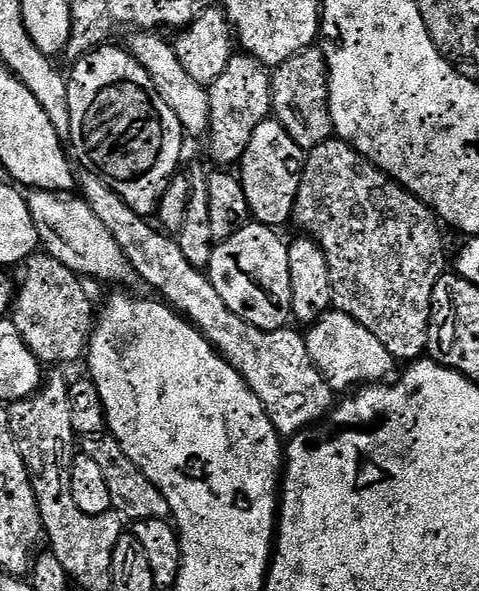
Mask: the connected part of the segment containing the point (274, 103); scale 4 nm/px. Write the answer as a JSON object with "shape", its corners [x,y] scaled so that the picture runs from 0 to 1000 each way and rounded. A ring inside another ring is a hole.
{"shape":[[[664,80],[633,83],[564,124],[566,184],[599,230],[630,254],[660,250],[693,235],[691,195],[683,186],[683,105]]]}

